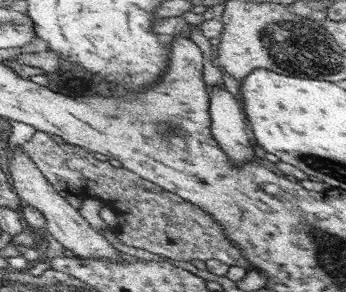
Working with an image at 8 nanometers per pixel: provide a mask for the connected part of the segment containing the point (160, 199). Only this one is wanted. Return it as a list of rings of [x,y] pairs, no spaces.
[[[38,130],[20,147],[57,193],[65,191],[81,200],[95,198],[119,213],[123,226],[111,231],[117,242],[143,248],[151,254],[171,260],[190,262],[195,259],[204,262],[215,259],[227,266],[240,266],[246,271],[254,268],[243,258],[241,251],[223,236],[221,226],[208,212],[182,200],[176,193],[165,191],[122,167],[97,161],[92,152],[85,148],[66,142],[59,145],[52,136]]]

